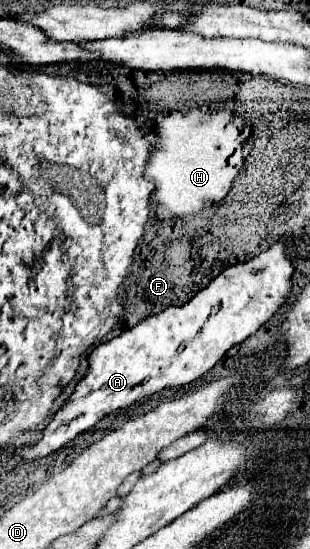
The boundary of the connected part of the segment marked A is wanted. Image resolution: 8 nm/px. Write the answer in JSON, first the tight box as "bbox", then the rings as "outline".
{"bbox":[16,243,294,459],"outline":[[[276,243],[268,251],[254,257],[252,261],[238,263],[238,265],[224,269],[222,275],[218,275],[214,281],[210,281],[210,285],[206,289],[202,289],[186,305],[168,307],[162,313],[144,319],[134,329],[128,329],[122,335],[118,335],[106,343],[100,343],[88,357],[88,363],[90,363],[88,375],[76,385],[76,391],[70,395],[66,405],[56,413],[56,417],[44,429],[38,445],[34,445],[32,449],[18,449],[16,453],[24,459],[38,459],[48,453],[54,453],[56,449],[60,449],[62,445],[72,441],[76,435],[80,435],[82,431],[96,425],[108,413],[112,413],[120,407],[128,407],[128,405],[140,401],[142,397],[152,395],[164,387],[186,385],[186,383],[192,383],[194,379],[202,377],[208,369],[212,369],[222,359],[222,355],[232,345],[242,343],[246,337],[256,333],[280,309],[280,305],[288,299],[288,295],[292,291],[292,273],[294,273],[294,265],[288,257],[288,245]]]}

